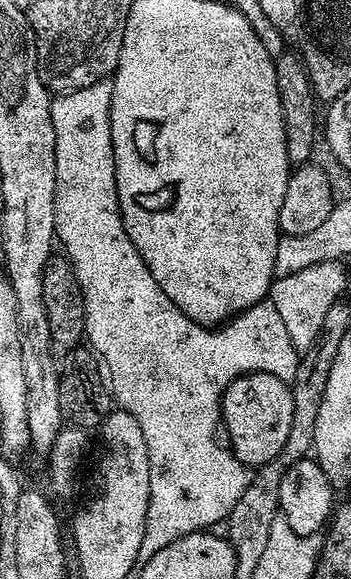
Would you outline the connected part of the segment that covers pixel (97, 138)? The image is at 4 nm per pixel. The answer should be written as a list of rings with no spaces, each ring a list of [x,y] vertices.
[[[104,80],[93,84],[89,88],[74,90],[68,94],[61,94],[51,99],[51,119],[53,120],[53,132],[55,133],[55,237],[58,245],[63,245],[66,257],[71,259],[73,273],[76,283],[81,287],[81,297],[83,300],[83,329],[85,331],[85,342],[91,345],[92,355],[103,355],[103,366],[107,366],[107,378],[119,378],[119,382],[111,382],[111,390],[119,386],[119,401],[123,402],[125,412],[137,420],[137,424],[143,422],[141,436],[145,436],[145,448],[149,456],[149,508],[147,509],[147,519],[145,520],[145,540],[141,540],[141,552],[139,562],[148,562],[161,548],[173,544],[190,534],[197,534],[206,531],[208,528],[215,528],[215,525],[226,523],[227,517],[233,512],[237,500],[245,492],[249,481],[248,467],[243,465],[243,461],[236,457],[233,450],[226,445],[223,446],[215,439],[222,423],[222,402],[225,391],[236,379],[246,374],[275,374],[284,380],[294,379],[301,369],[300,351],[296,350],[291,343],[289,332],[285,328],[285,320],[277,312],[277,308],[269,300],[250,306],[241,314],[236,314],[222,328],[208,328],[206,325],[195,322],[185,312],[181,312],[171,303],[169,296],[165,296],[163,289],[153,280],[149,268],[143,263],[143,258],[137,252],[133,240],[129,240],[129,232],[125,232],[123,223],[123,213],[119,211],[119,197],[115,187],[115,157],[113,156],[113,144],[111,143],[111,97],[113,88],[111,82]]]

